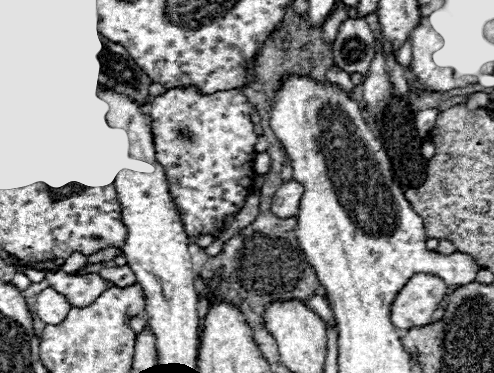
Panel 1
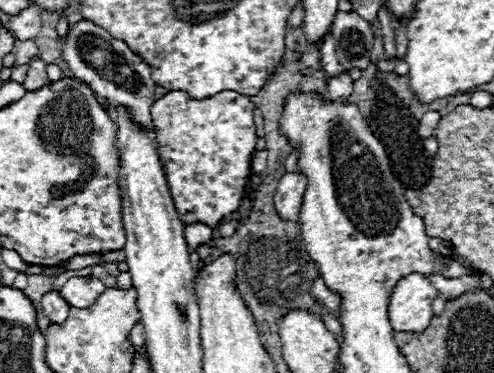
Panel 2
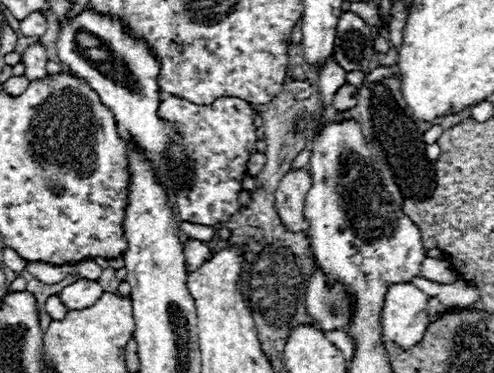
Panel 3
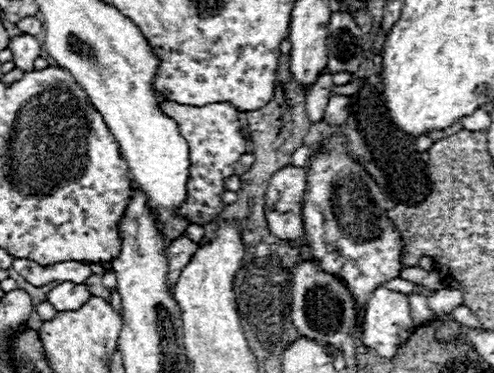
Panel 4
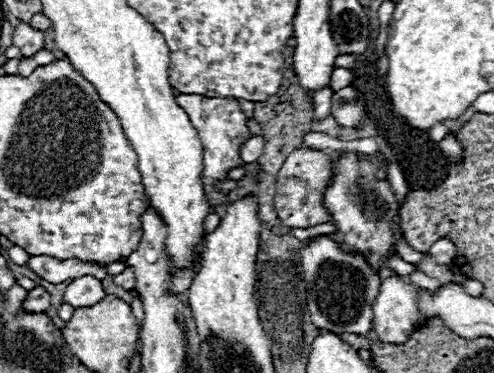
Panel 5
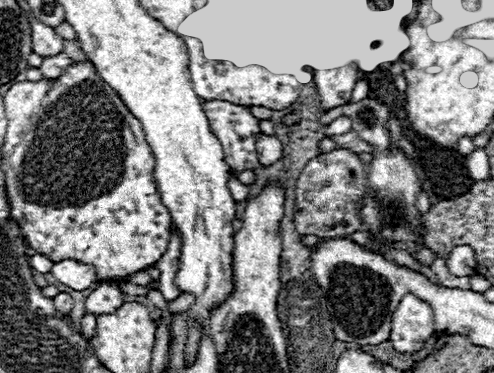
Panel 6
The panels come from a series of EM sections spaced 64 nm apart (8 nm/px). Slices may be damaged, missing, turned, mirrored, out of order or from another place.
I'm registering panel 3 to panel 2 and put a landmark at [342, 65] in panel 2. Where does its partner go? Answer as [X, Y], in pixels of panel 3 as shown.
[344, 72]

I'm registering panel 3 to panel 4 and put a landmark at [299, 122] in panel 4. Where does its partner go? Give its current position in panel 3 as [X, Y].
[309, 118]

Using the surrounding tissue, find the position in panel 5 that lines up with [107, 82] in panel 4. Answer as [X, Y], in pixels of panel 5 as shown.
[115, 78]

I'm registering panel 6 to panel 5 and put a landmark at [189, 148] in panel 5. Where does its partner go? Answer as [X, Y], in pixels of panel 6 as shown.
[210, 156]

